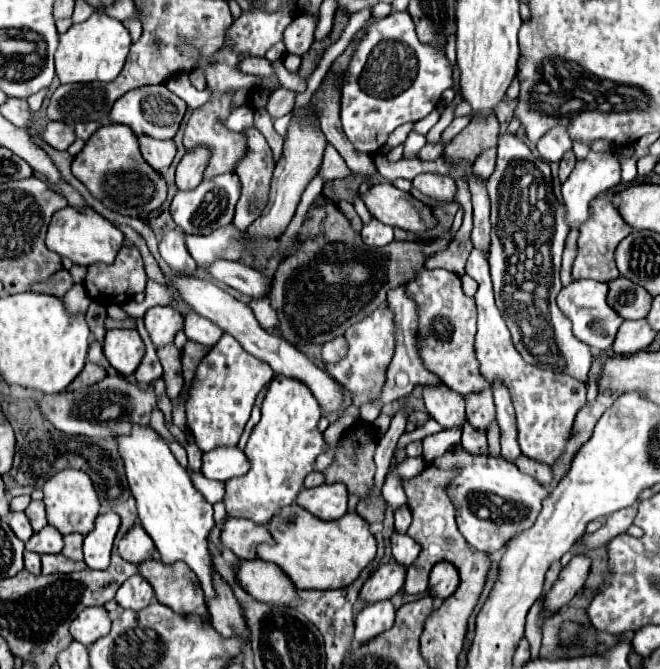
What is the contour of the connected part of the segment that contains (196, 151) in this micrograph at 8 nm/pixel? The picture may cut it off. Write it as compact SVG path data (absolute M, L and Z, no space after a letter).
M199 144L181 158L177 166L177 188L191 190L203 180L203 170L207 168L211 158L211 148L207 144Z

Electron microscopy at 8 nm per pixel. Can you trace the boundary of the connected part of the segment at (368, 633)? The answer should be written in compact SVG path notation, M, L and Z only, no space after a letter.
M389 600L363 608L355 618L355 640L359 644L367 644L377 634L389 630L393 626L393 620L395 620L395 608Z

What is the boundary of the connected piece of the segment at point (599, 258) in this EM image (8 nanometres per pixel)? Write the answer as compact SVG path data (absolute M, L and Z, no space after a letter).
M597 196L591 206L589 206L589 218L581 224L579 228L579 238L577 238L577 258L573 262L573 280L581 278L593 278L597 282L607 282L619 276L615 264L613 264L613 248L631 232L631 228L621 220L617 208L607 202L603 196Z

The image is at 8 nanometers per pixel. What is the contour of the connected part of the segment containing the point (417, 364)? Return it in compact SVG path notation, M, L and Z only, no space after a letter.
M399 286L395 290L391 290L387 294L387 306L389 310L393 312L393 324L397 328L397 342L395 342L395 356L387 368L387 380L385 380L385 386L381 390L381 394L373 400L373 402L367 402L359 408L361 412L361 418L367 420L367 422L375 422L375 418L381 414L381 408L387 404L387 402L393 402L393 400L399 400L403 396L407 396L417 384L425 386L425 384L437 384L437 376L433 376L433 372L427 372L427 368L423 368L423 362L419 358L419 340L417 340L417 312L415 312L415 304L413 300L409 300L405 296L405 288Z

